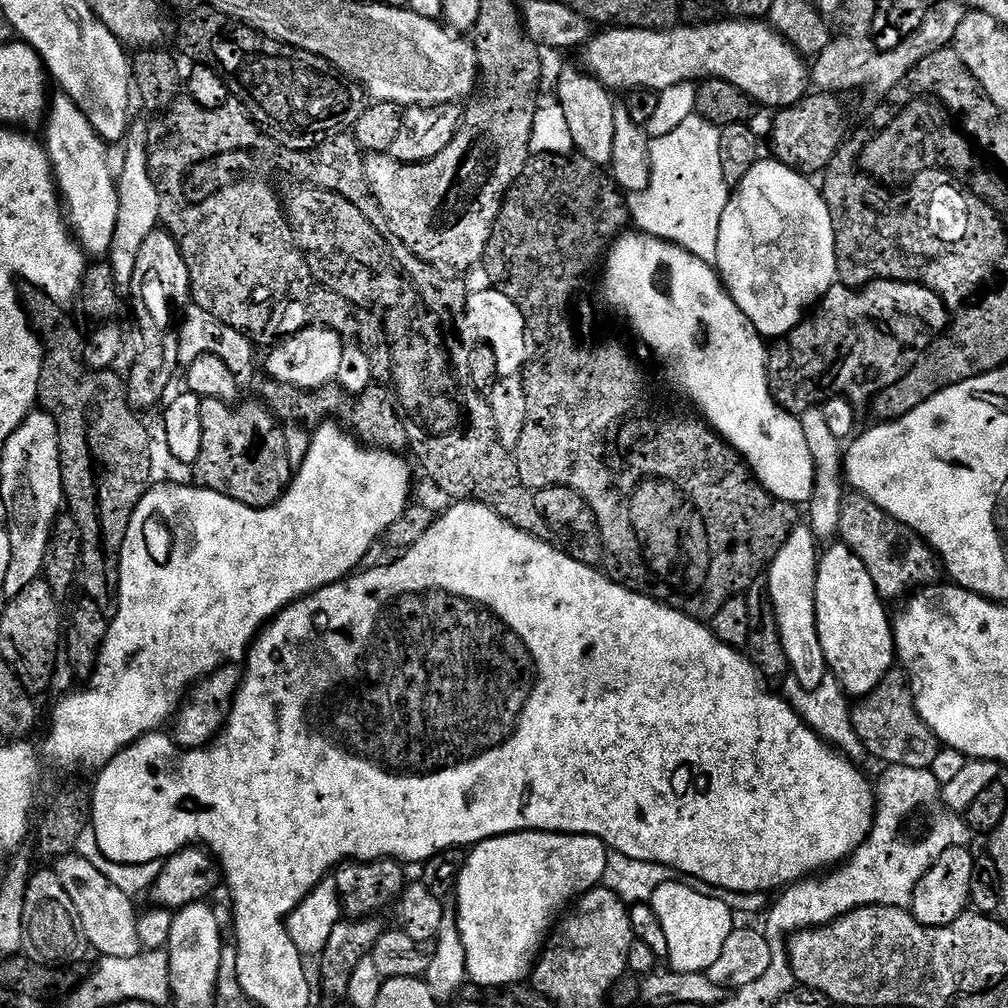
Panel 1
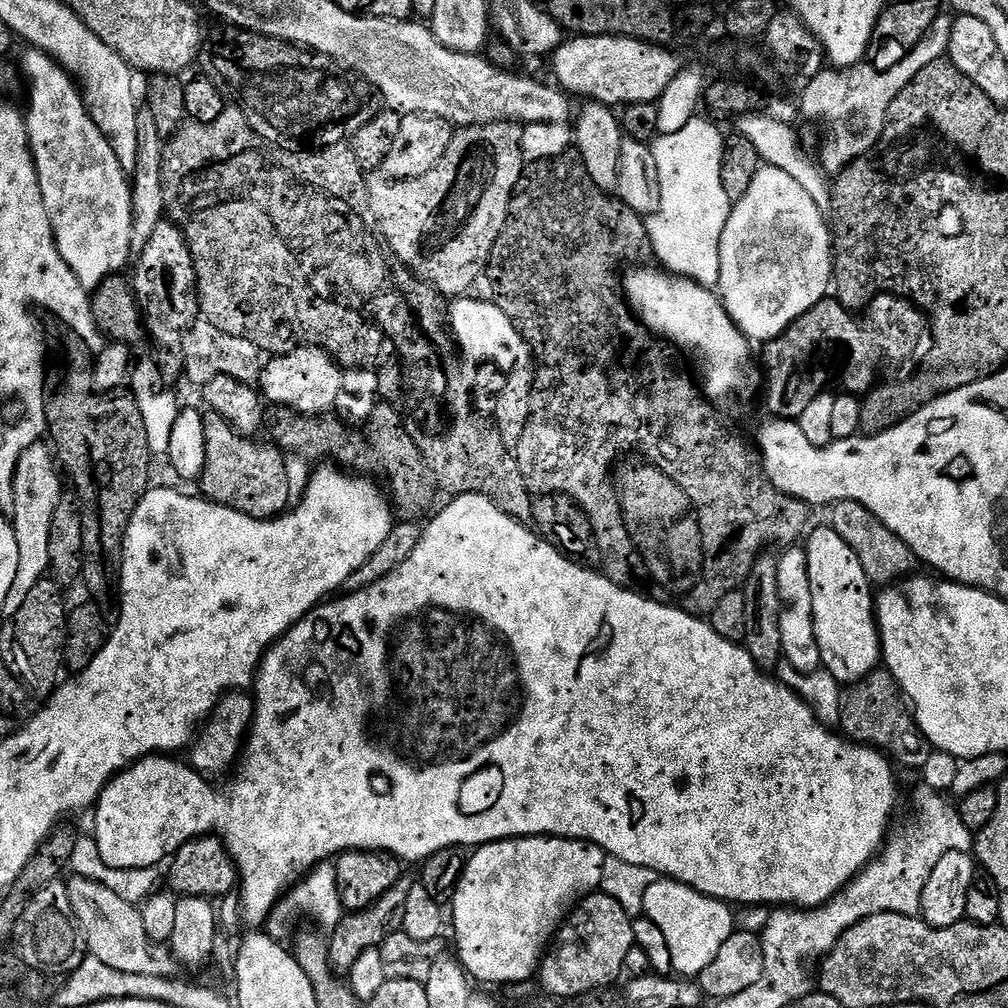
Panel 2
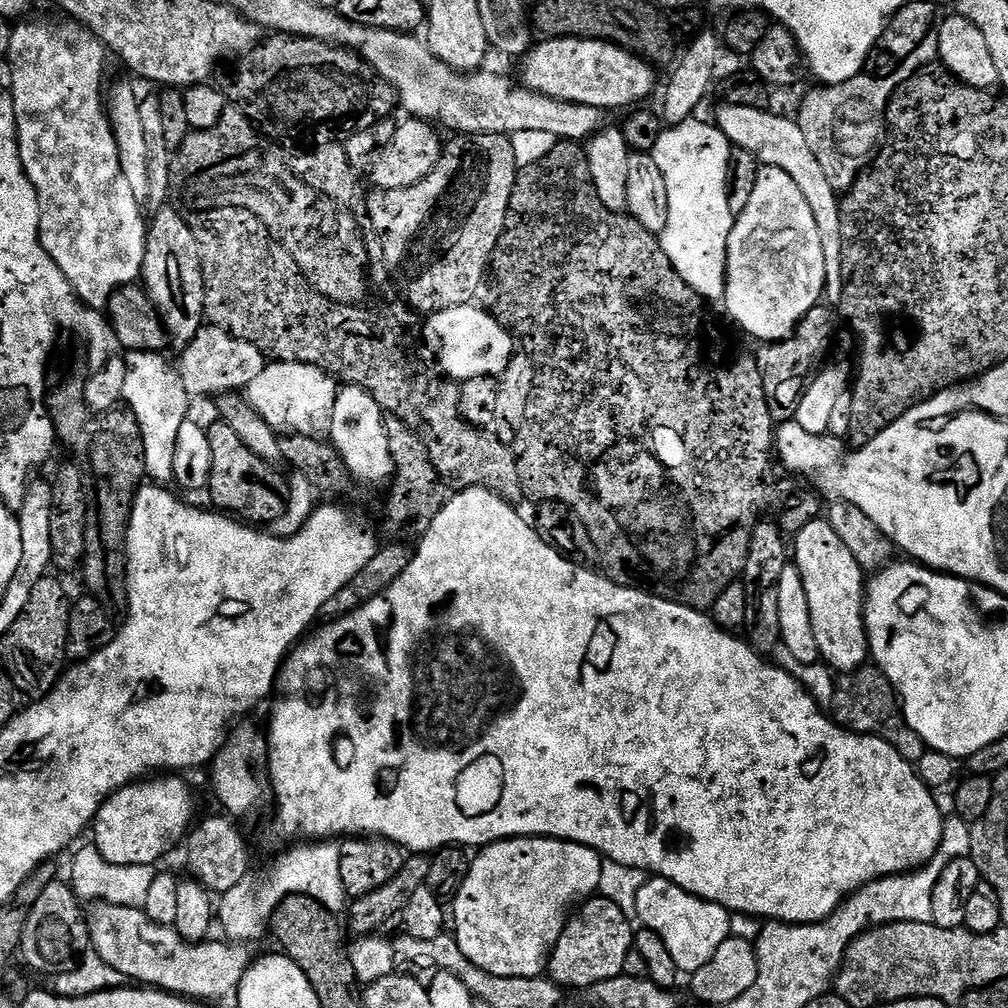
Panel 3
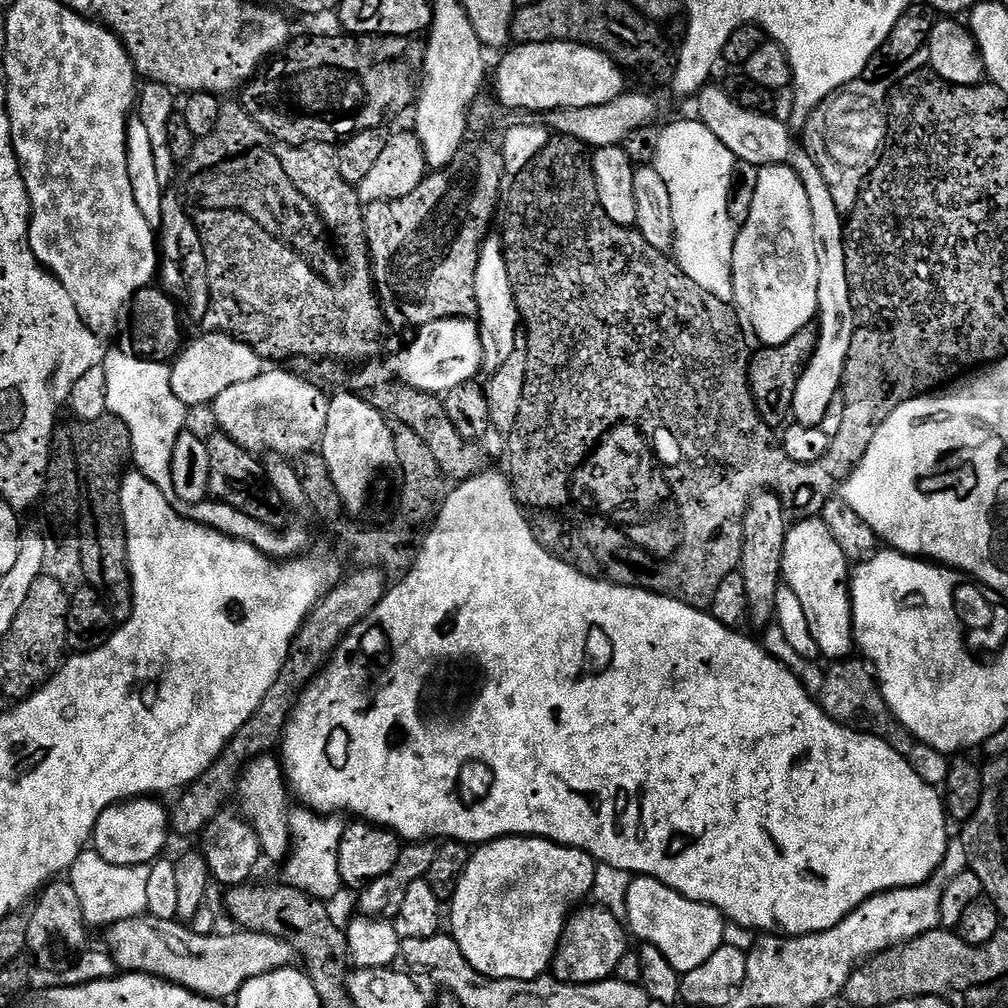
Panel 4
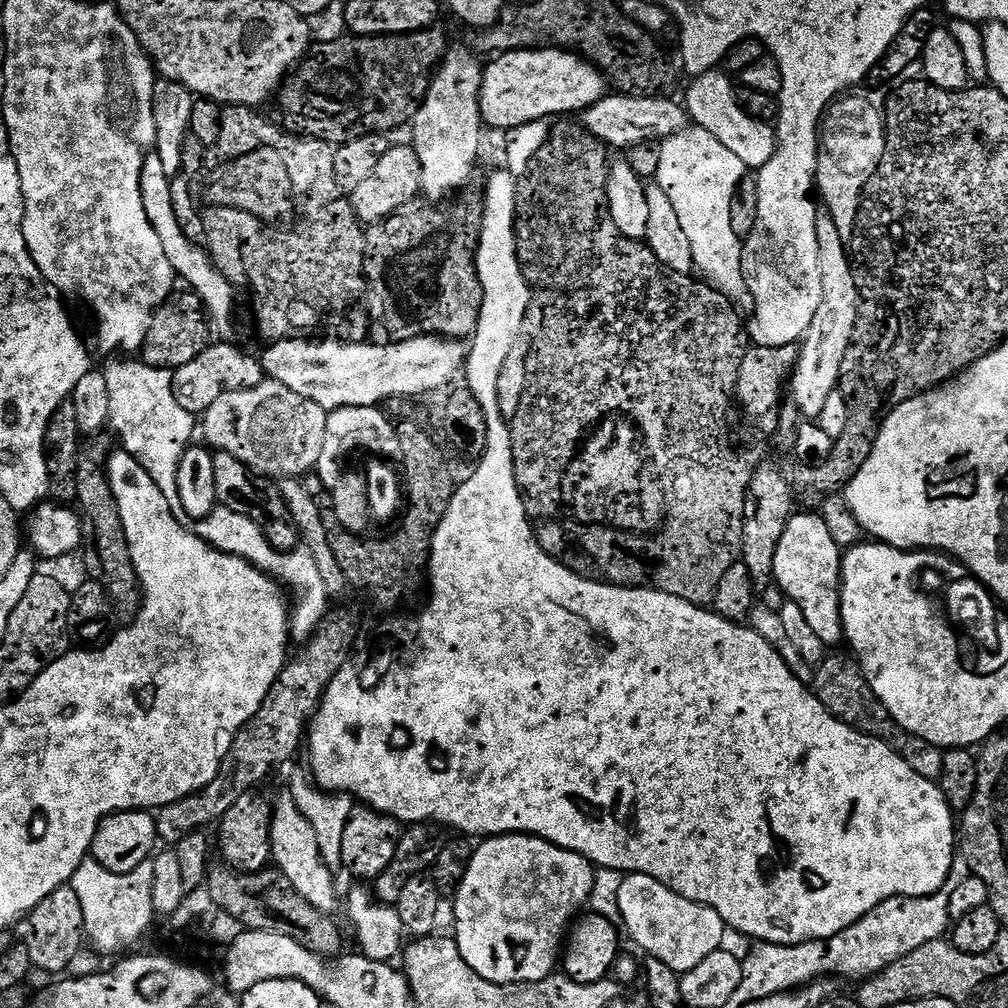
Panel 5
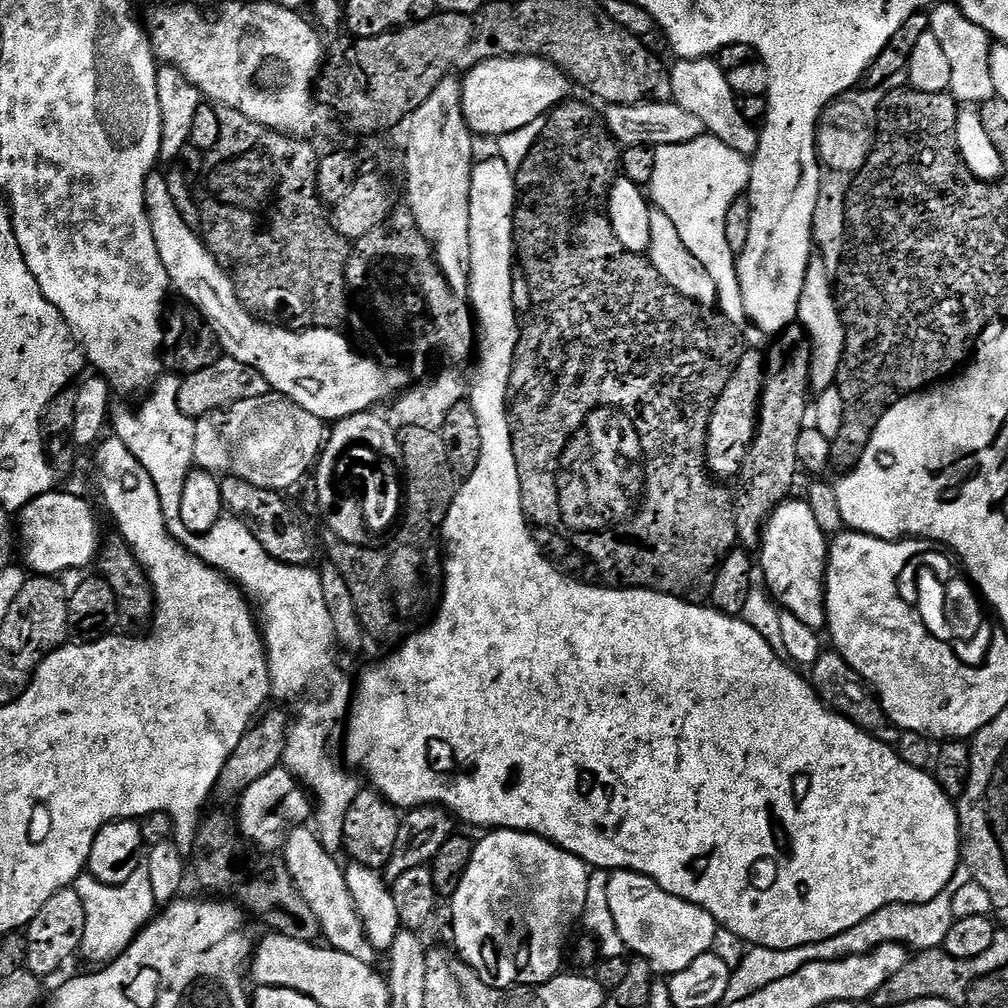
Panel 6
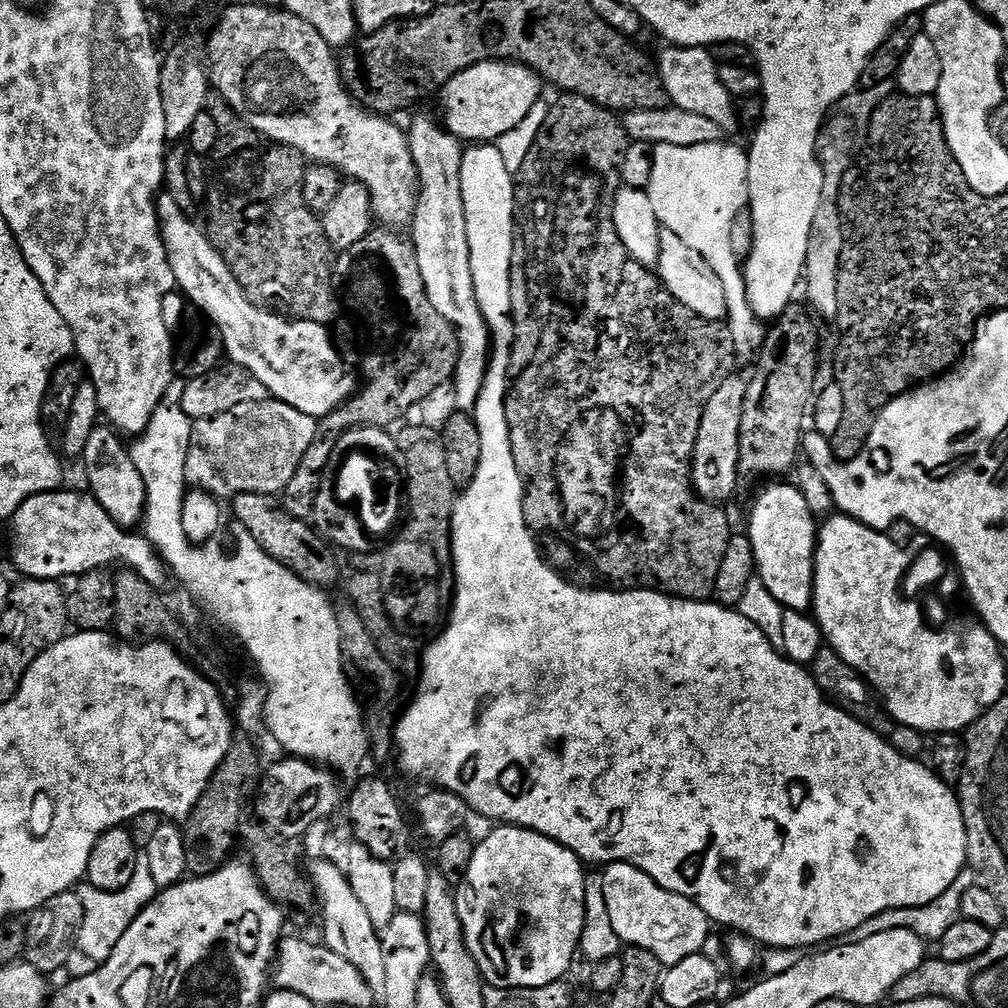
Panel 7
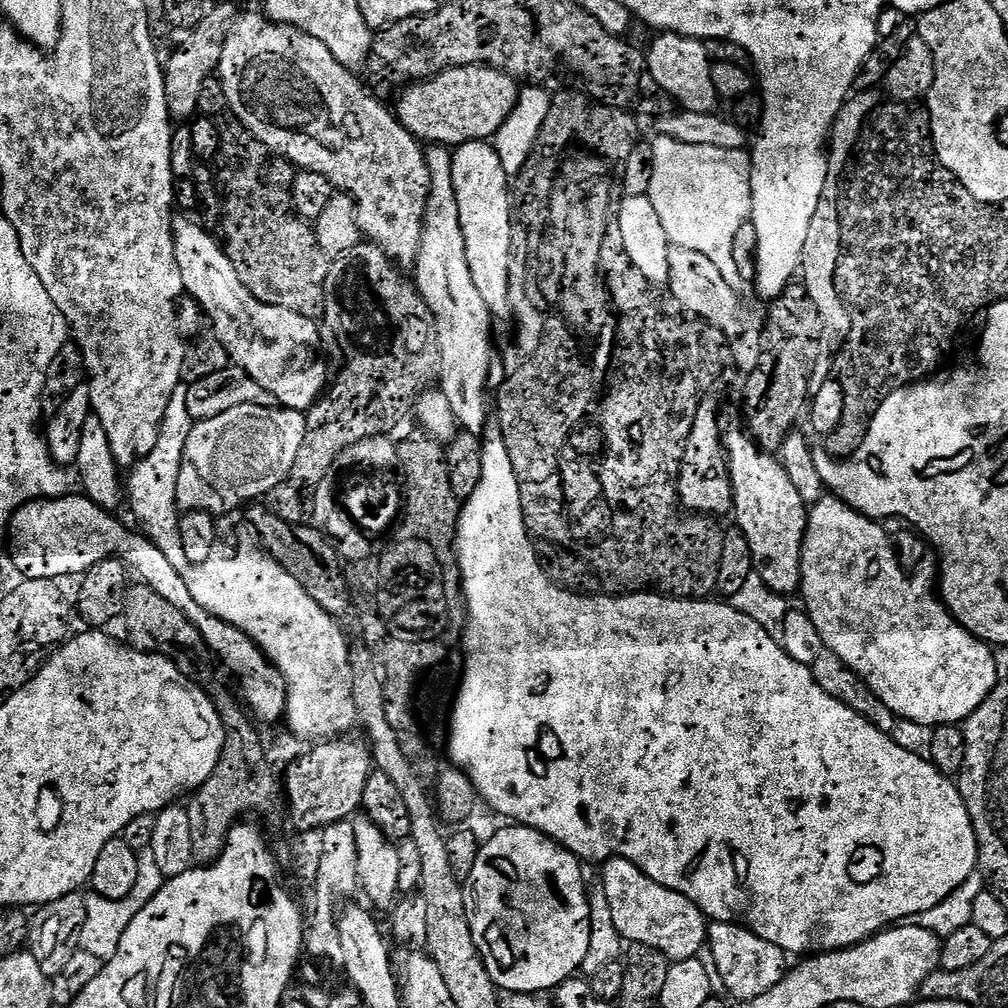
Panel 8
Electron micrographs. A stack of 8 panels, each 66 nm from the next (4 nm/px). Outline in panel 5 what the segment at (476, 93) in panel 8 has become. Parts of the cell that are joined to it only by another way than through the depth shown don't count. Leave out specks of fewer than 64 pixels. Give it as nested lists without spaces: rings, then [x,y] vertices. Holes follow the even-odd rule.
[[[523,48],[520,52],[506,52],[495,57],[496,61],[492,65],[483,69],[484,77],[480,82],[480,118],[485,125],[488,124],[492,128],[500,128],[500,130],[507,130],[509,128],[520,127],[526,123],[534,123],[536,120],[545,120],[549,118],[564,118],[569,114],[579,114],[584,109],[590,107],[594,102],[598,102],[606,94],[606,77],[600,69],[588,63],[583,56],[577,54],[572,50],[565,50],[563,48]]]

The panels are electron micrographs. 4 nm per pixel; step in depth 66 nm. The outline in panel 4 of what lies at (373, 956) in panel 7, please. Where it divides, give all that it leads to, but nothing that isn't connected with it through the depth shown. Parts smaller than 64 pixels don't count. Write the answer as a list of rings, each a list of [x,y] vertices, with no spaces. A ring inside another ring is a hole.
[[[272,754],[256,756],[240,773],[238,785],[240,805],[238,808],[258,834],[261,853],[267,859],[269,856],[272,860],[282,859],[281,861],[283,861],[293,847],[294,831],[292,832],[292,824],[288,821],[290,789],[284,774],[284,766],[277,757],[276,760],[274,757],[275,755]]]

